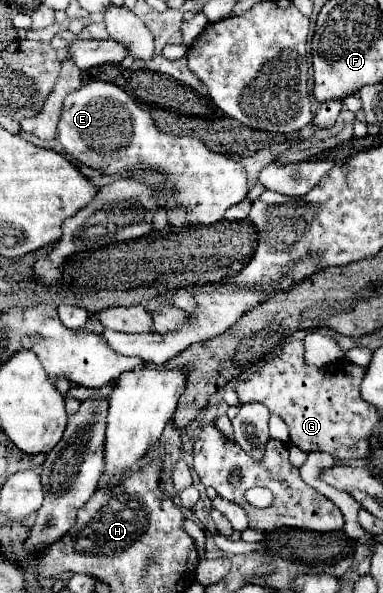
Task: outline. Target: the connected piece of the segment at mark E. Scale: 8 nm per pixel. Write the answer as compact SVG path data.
M89 81L81 85L77 91L73 91L71 95L67 95L59 117L57 141L77 161L101 173L127 173L129 169L161 169L169 177L167 185L177 191L175 199L167 203L169 223L175 227L197 225L197 223L205 223L205 225L217 223L223 219L229 207L243 201L247 195L247 173L239 163L235 163L225 155L209 151L199 139L161 133L145 109L141 109L123 89L107 81Z

